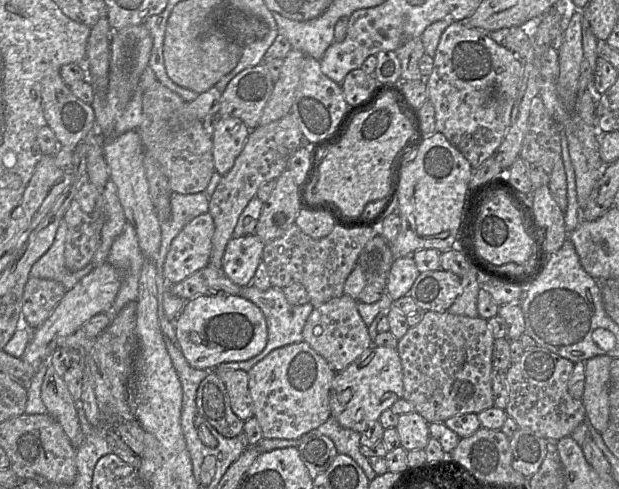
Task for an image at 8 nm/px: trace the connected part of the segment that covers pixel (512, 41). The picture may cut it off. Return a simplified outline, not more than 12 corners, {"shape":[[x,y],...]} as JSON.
{"shape":[[534,17],[521,26],[489,32],[520,60],[533,60]]}

